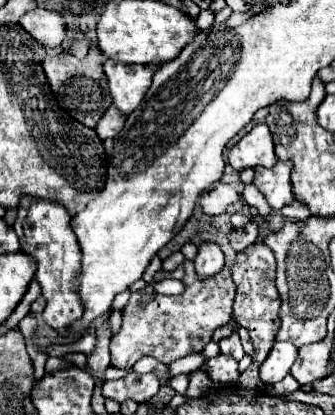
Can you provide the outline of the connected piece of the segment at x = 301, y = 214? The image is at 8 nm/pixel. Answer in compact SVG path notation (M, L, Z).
M293 201L291 205L287 205L287 207L283 207L281 209L281 215L285 217L285 219L289 219L289 221L305 221L305 219L309 219L311 217L311 213L307 211L307 207L305 205L301 205L299 201Z

